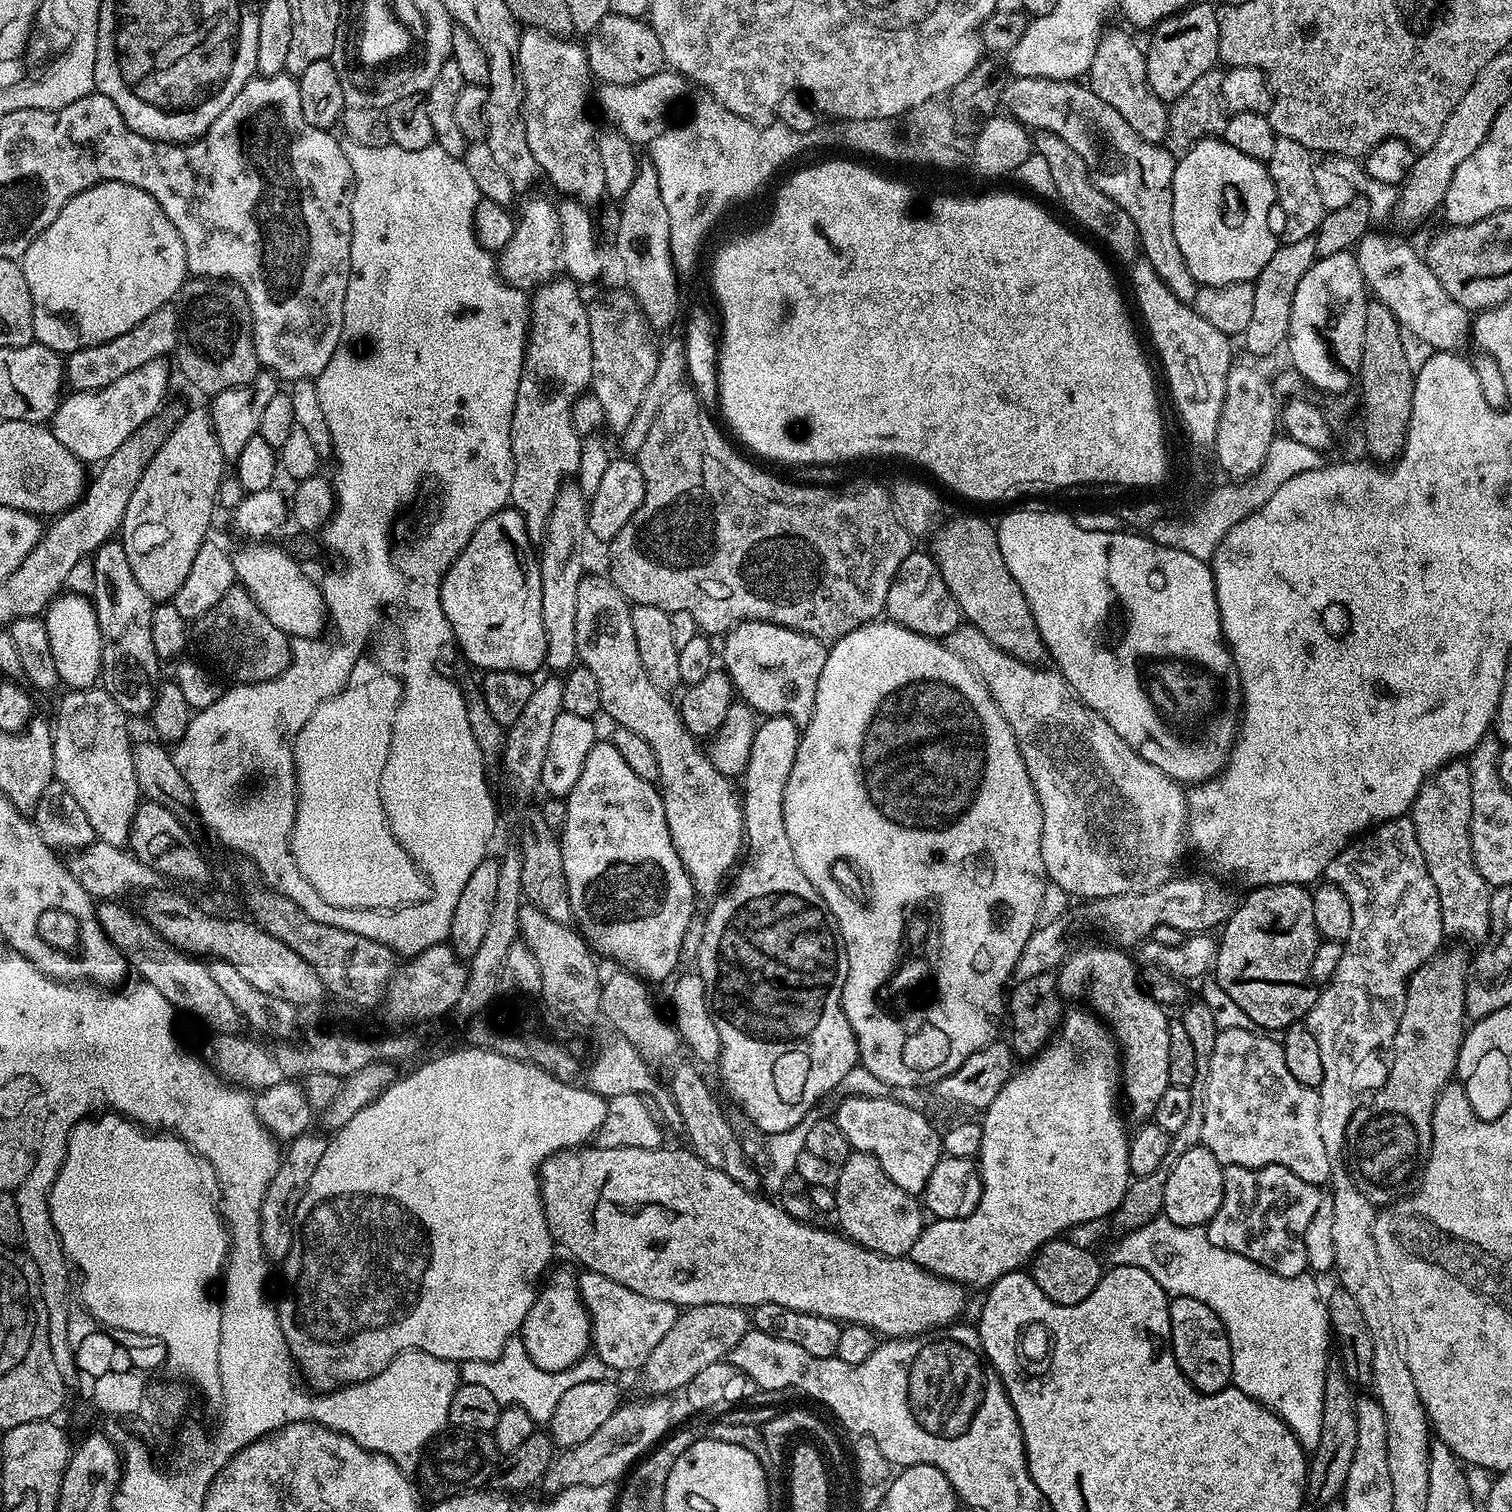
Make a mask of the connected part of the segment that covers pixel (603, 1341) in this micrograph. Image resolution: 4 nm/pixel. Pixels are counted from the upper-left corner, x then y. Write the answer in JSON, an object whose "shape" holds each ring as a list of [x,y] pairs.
{"shape":[[[581,1271],[578,1276],[580,1301],[591,1320],[591,1347],[613,1373],[643,1369],[650,1358],[650,1350],[662,1342],[666,1330],[674,1326],[678,1315],[677,1305],[642,1298],[634,1290],[626,1290],[618,1282],[597,1272]]]}

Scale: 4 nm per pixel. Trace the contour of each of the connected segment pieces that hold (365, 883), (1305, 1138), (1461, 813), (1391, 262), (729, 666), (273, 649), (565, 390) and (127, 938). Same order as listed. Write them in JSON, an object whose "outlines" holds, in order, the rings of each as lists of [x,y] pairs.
{"outlines":[[[[395,674],[387,675],[372,676],[369,680],[362,681],[361,684],[353,683],[336,696],[332,696],[326,702],[319,704],[310,714],[306,726],[302,726],[302,730],[296,736],[292,746],[292,757],[296,763],[296,778],[302,778],[302,788],[296,788],[296,817],[292,827],[291,854],[302,878],[306,878],[306,882],[335,908],[359,908],[363,905],[363,907],[370,909],[397,910],[425,903],[432,896],[432,888],[428,884],[427,878],[420,871],[415,861],[412,860],[407,850],[395,840],[394,834],[391,833],[382,806],[382,798],[380,797],[382,770],[386,770],[386,758],[394,750],[396,711],[400,705],[402,695],[399,676]]],[[[1219,1029],[1217,1041],[1214,1042],[1213,1056],[1210,1058],[1209,1082],[1206,1087],[1205,1118],[1203,1119],[1201,1134],[1203,1147],[1208,1148],[1210,1154],[1214,1154],[1214,1158],[1218,1158],[1218,1162],[1225,1166],[1233,1164],[1247,1168],[1261,1168],[1262,1166],[1277,1164],[1278,1166],[1286,1166],[1286,1170],[1298,1174],[1298,1178],[1302,1178],[1302,1182],[1310,1182],[1317,1186],[1327,1185],[1331,1181],[1332,1175],[1330,1174],[1330,1158],[1326,1158],[1326,1149],[1322,1146],[1322,1133],[1318,1130],[1320,1093],[1310,1086],[1302,1086],[1302,1082],[1298,1082],[1298,1078],[1294,1078],[1294,1074],[1290,1074],[1290,1069],[1286,1066],[1283,1043],[1279,1039],[1271,1040],[1268,1036],[1271,1035],[1260,1030]]],[[[1459,759],[1445,764],[1425,779],[1410,809],[1410,819],[1418,834],[1418,846],[1422,846],[1422,858],[1426,858],[1426,870],[1430,870],[1434,890],[1438,890],[1445,937],[1457,936],[1479,945],[1488,938],[1492,898],[1488,883],[1474,864],[1470,846],[1471,813],[1470,770],[1467,763]]],[[[1372,230],[1361,237],[1354,248],[1354,255],[1369,293],[1390,306],[1390,314],[1398,318],[1400,327],[1406,330],[1409,337],[1417,336],[1422,343],[1429,344],[1429,349],[1437,352],[1459,349],[1464,336],[1466,340],[1470,332],[1470,313],[1468,309],[1458,306],[1446,290],[1442,290],[1442,282],[1438,282],[1421,253],[1419,256],[1406,241],[1396,236],[1383,236]]],[[[742,620],[733,623],[723,640],[722,668],[732,680],[735,695],[743,703],[749,704],[753,712],[764,718],[785,716],[798,726],[808,723],[814,710],[814,698],[818,690],[818,674],[822,674],[822,666],[826,666],[826,658],[828,657],[825,641],[816,640],[801,632],[761,620]]],[[[233,586],[230,590],[226,590],[226,594],[222,594],[222,599],[218,601],[218,606],[206,610],[206,614],[202,614],[194,621],[194,628],[201,650],[206,655],[212,656],[213,662],[229,676],[229,681],[238,684],[257,684],[273,680],[275,676],[280,676],[282,670],[286,670],[286,666],[292,661],[289,636],[282,630],[278,630],[278,626],[274,626],[270,618],[266,618],[266,614],[262,614],[262,610],[245,588]]],[[[557,278],[541,284],[530,300],[528,345],[524,351],[522,378],[518,382],[518,398],[514,402],[514,418],[510,422],[510,446],[514,458],[510,504],[522,514],[528,527],[528,537],[534,542],[543,541],[550,510],[554,510],[554,498],[558,498],[566,481],[575,477],[579,470],[582,437],[572,421],[572,407],[579,396],[589,391],[594,366],[594,354],[590,350],[589,305],[586,300],[584,304],[579,291],[576,281]]],[[[120,902],[97,903],[96,921],[102,926],[106,938],[110,938],[112,945],[120,951],[129,969],[133,973],[137,972],[141,976],[137,977],[163,1000],[165,1005],[172,1007],[173,1004],[178,1011],[189,1012],[194,1019],[201,1020],[209,1028],[209,1033],[239,1033],[242,1021],[238,1010],[234,1010],[230,998],[215,984],[207,965],[201,959],[166,942],[166,938],[155,932],[137,911],[131,912],[122,905]]]]}

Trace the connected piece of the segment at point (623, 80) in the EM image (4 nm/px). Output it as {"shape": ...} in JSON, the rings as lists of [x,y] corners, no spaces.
{"shape":[[[609,14],[586,36],[588,65],[593,77],[606,84],[633,84],[665,67],[662,42],[647,19]]]}

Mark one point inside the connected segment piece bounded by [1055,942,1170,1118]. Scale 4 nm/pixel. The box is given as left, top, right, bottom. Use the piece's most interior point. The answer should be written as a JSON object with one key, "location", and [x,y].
{"location":[1101,974]}

